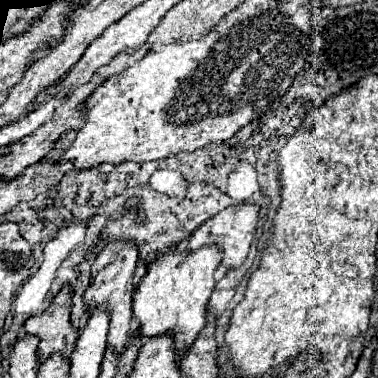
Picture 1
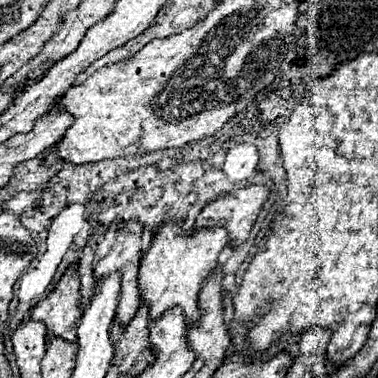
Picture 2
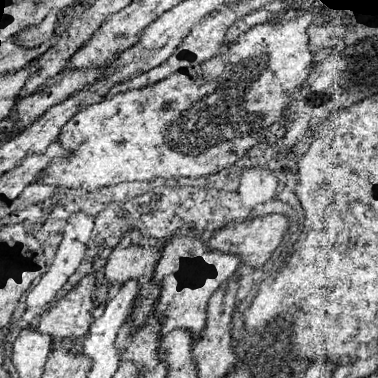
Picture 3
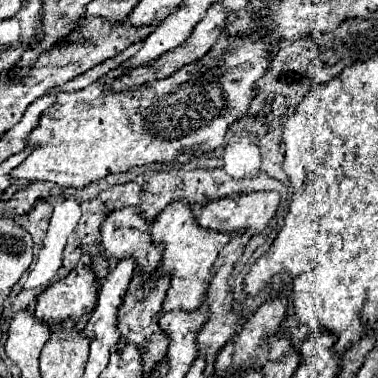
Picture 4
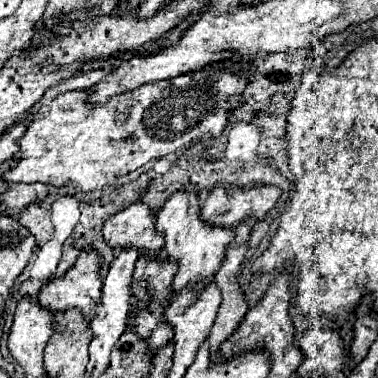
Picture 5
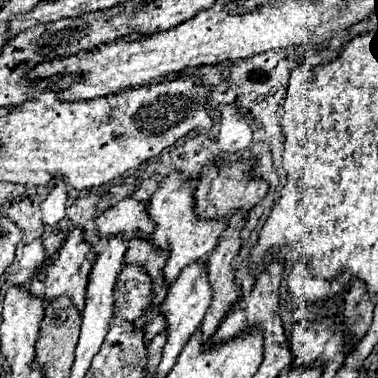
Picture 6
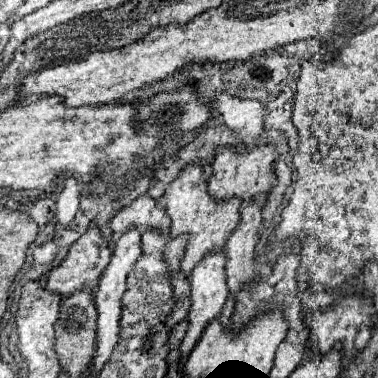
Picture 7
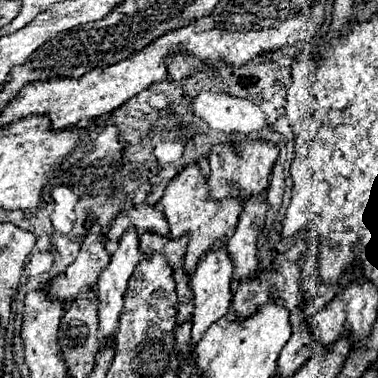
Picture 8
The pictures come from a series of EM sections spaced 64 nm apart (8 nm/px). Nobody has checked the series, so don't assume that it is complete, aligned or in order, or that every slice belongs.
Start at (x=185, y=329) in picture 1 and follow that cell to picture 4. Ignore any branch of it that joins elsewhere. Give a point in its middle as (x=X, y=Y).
(x=189, y=254)

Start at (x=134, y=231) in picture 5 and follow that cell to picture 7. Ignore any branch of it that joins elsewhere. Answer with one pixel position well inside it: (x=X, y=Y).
(x=143, y=214)

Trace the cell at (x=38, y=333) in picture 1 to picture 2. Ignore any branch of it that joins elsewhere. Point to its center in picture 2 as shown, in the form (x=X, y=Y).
(x=59, y=310)

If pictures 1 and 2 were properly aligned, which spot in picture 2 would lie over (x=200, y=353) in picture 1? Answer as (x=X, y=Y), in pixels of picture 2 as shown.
(x=204, y=340)

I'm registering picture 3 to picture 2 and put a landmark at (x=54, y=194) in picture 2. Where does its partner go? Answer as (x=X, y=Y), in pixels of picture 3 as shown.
(x=67, y=211)

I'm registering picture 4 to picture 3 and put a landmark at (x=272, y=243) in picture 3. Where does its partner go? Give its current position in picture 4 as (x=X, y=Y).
(x=260, y=223)

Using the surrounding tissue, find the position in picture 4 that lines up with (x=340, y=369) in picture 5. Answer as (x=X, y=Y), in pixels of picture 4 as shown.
(x=340, y=369)

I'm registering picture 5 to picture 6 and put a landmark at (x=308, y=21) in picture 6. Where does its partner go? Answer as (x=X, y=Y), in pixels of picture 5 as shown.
(x=317, y=20)

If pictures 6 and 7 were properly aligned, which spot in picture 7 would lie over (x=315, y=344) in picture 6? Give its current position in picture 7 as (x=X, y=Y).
(x=329, y=343)

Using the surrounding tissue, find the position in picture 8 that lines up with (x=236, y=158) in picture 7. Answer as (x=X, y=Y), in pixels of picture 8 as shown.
(x=231, y=167)

